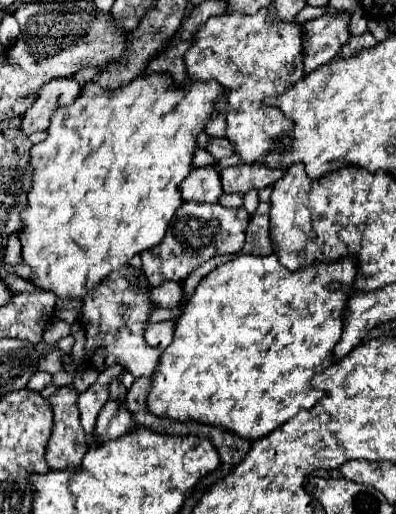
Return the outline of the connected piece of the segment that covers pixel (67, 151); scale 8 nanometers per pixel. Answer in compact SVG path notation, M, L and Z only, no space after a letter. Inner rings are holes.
M161 74L137 76L127 86L123 86L123 90L115 90L105 96L95 94L95 90L91 90L91 82L83 84L81 94L73 100L73 104L67 108L59 108L53 114L51 126L47 128L47 138L31 148L33 184L31 184L31 190L27 192L27 204L21 212L23 228L19 232L23 262L27 266L31 266L31 270L33 270L33 274L29 276L29 282L35 284L39 290L53 292L57 298L81 300L83 296L91 294L95 290L95 286L101 284L113 270L127 266L135 254L141 254L143 250L157 246L163 240L165 230L167 230L175 210L183 204L183 200L179 196L179 184L191 172L191 158L193 158L193 152L197 146L195 134L199 134L203 130L203 122L207 122L207 116L211 116L213 102L217 100L217 96L225 96L225 94L227 94L227 90L221 90L221 86L217 82L191 82L189 86L175 88L171 76L161 76Z

